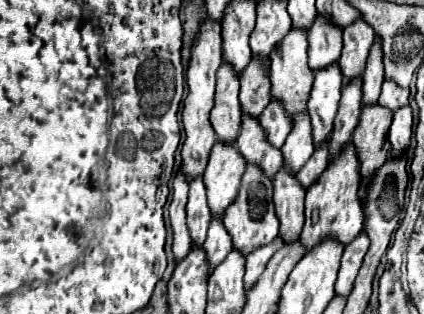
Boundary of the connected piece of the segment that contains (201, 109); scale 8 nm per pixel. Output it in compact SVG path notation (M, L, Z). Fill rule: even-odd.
M205 20L205 24L201 26L201 32L197 36L195 46L191 48L191 60L189 60L189 68L187 68L187 86L189 86L189 94L183 106L183 126L185 126L185 144L181 150L183 156L183 174L187 178L187 182L195 180L197 176L203 174L205 166L207 166L207 158L211 154L211 146L217 142L215 138L215 130L209 122L209 112L215 104L215 74L217 68L221 66L223 58L221 58L221 44L223 38L219 38L219 26L213 24L211 20Z

